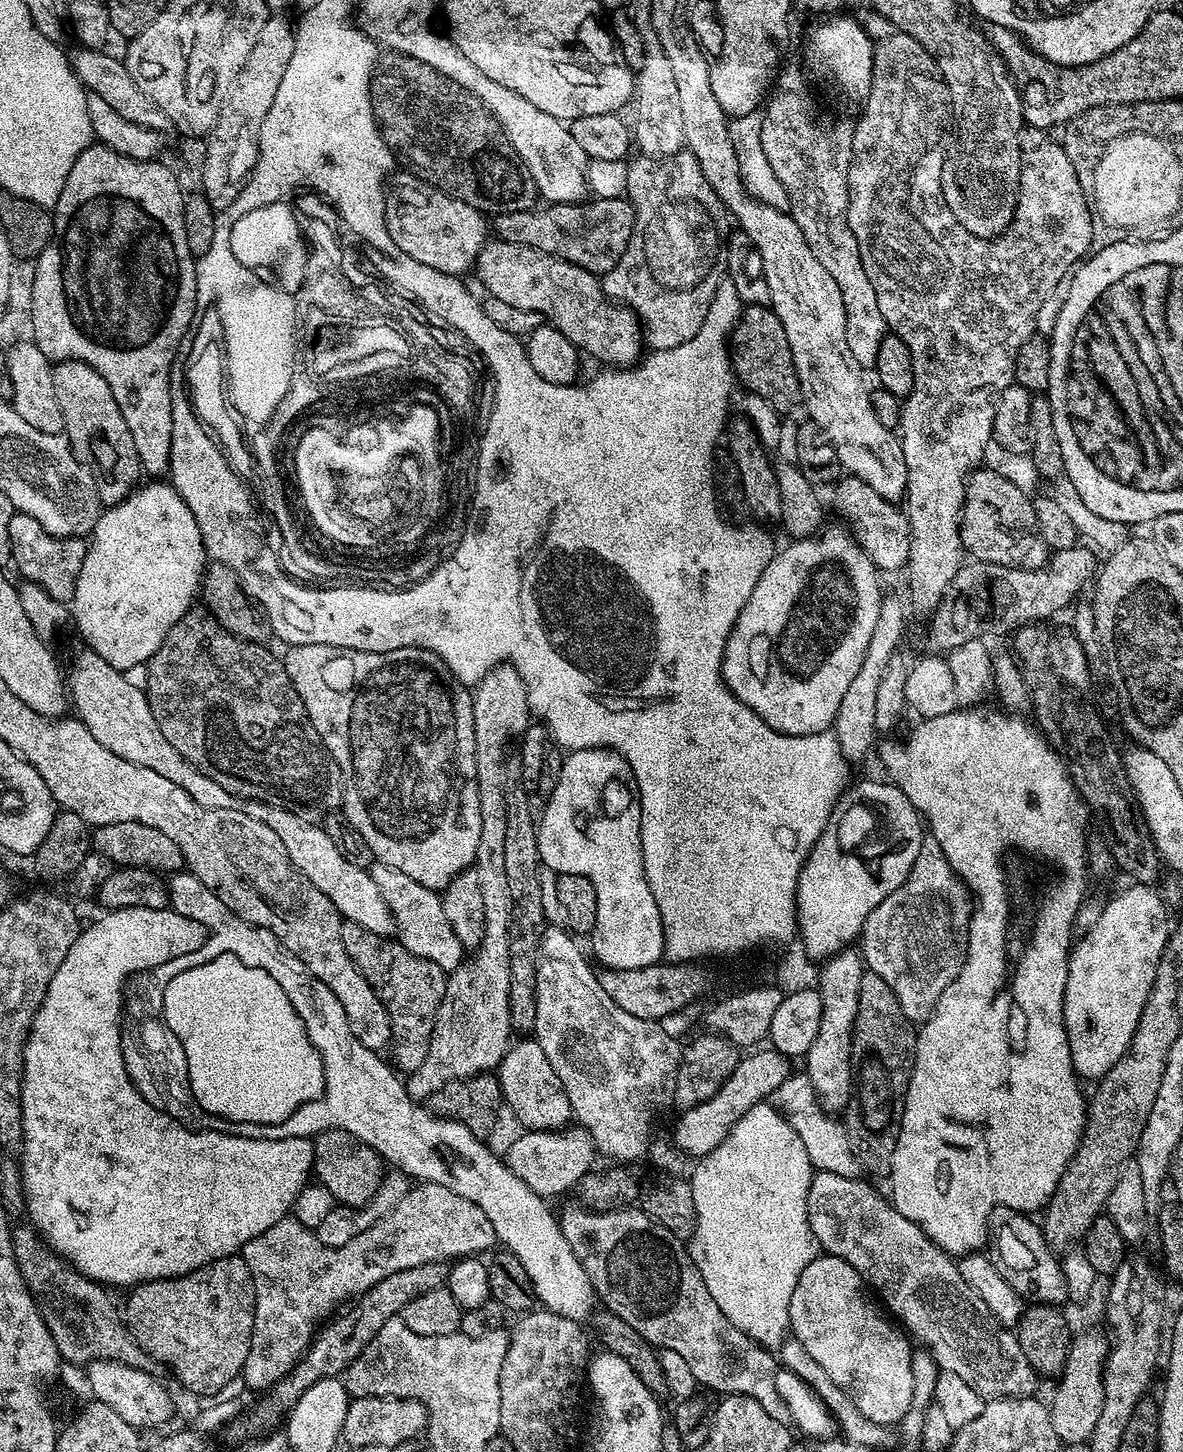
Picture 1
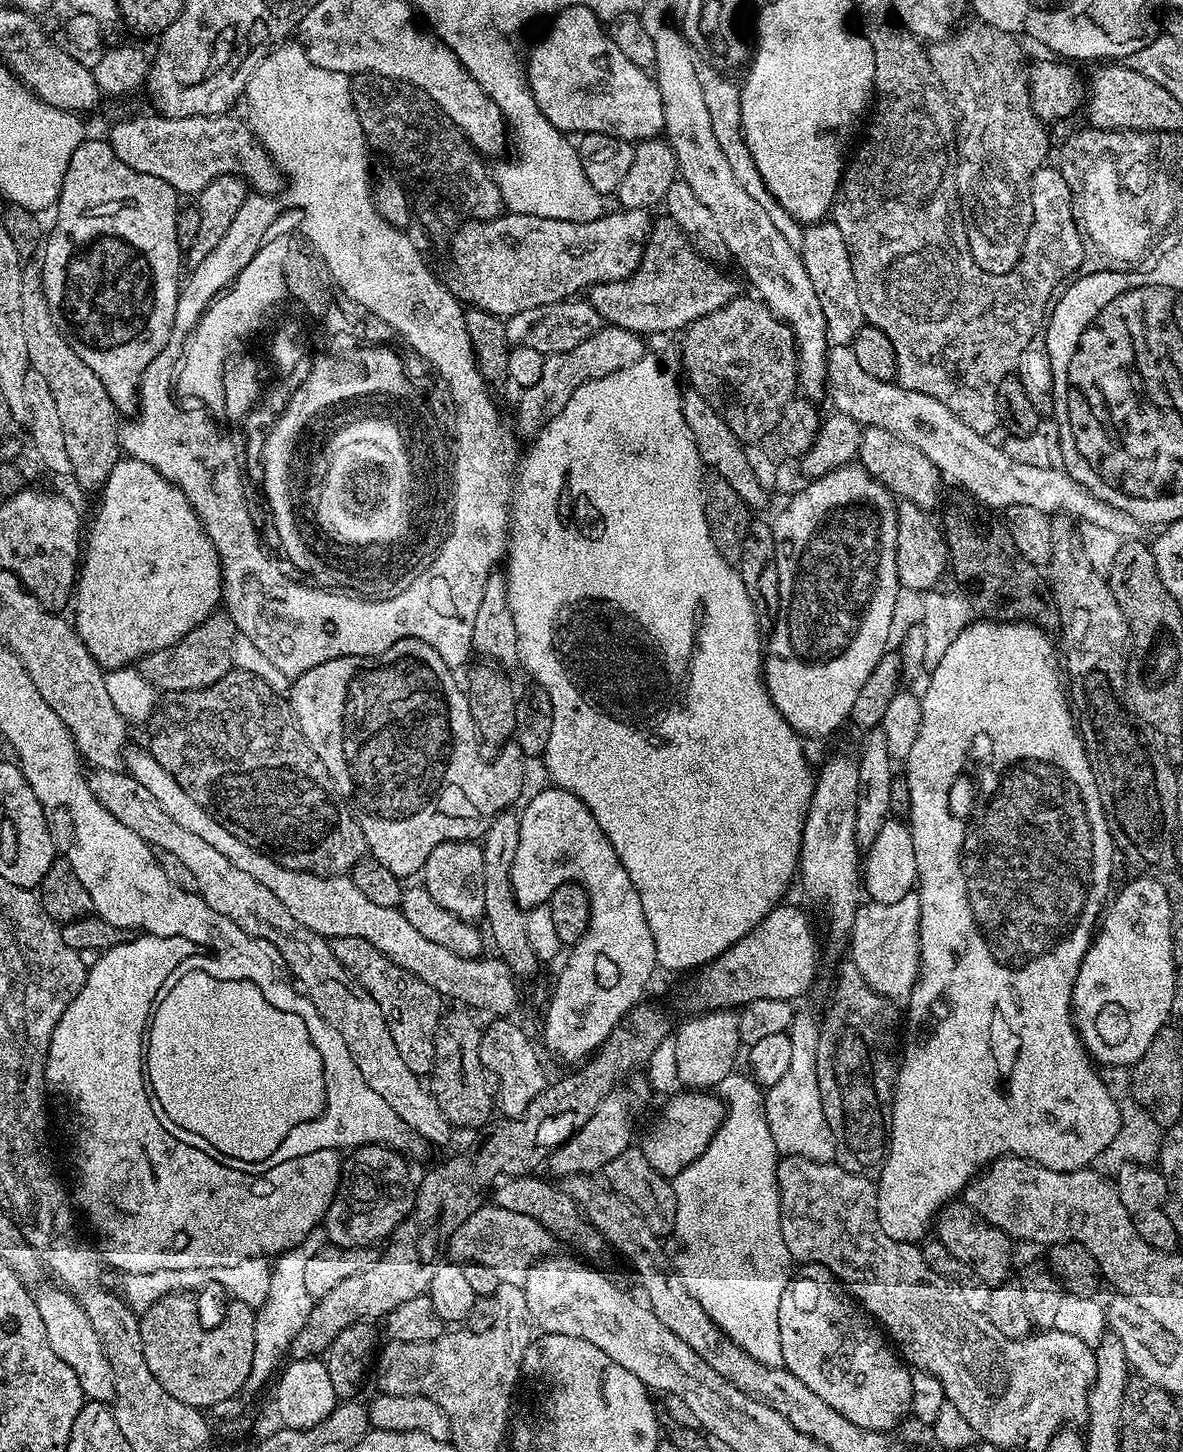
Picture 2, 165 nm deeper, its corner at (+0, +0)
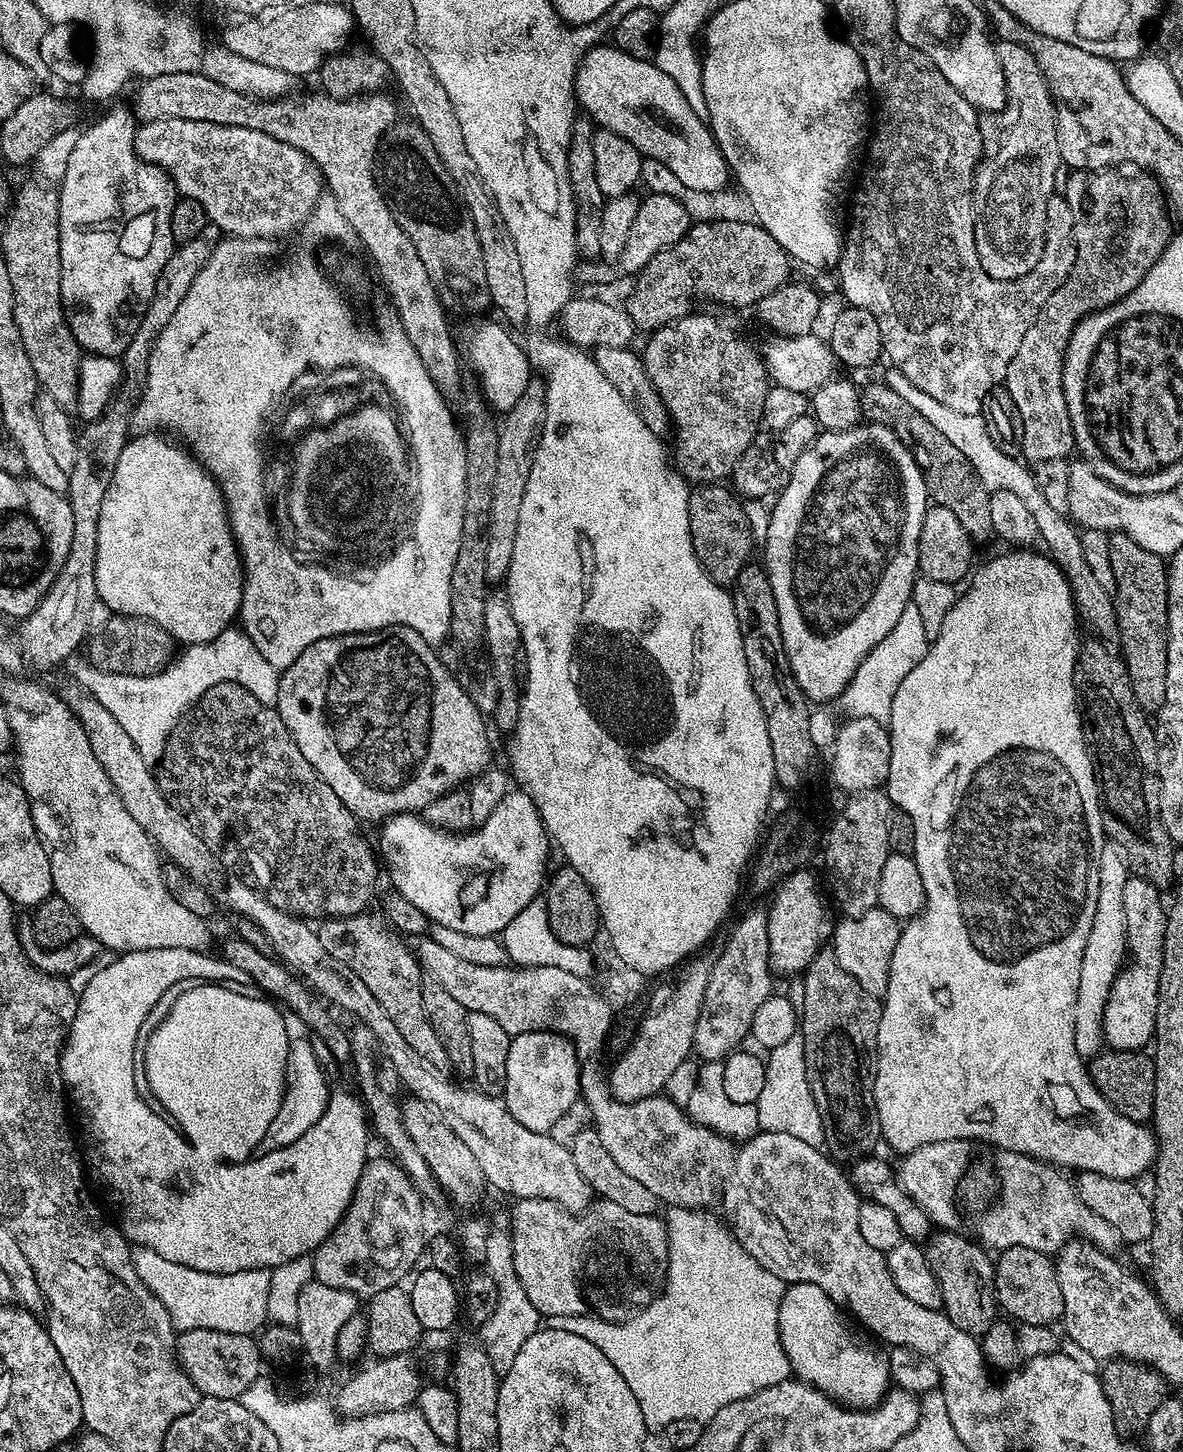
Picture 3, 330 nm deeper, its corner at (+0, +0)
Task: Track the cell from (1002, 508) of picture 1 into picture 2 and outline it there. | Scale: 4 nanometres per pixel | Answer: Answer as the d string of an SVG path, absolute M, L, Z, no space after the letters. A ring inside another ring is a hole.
M865 427L861 434L861 444L858 455L859 463L874 479L880 481L893 497L914 502L925 510L932 510L936 504L936 487L942 483L940 472L918 450L918 446L910 446L910 442L902 442L898 434L890 434L890 430Z

